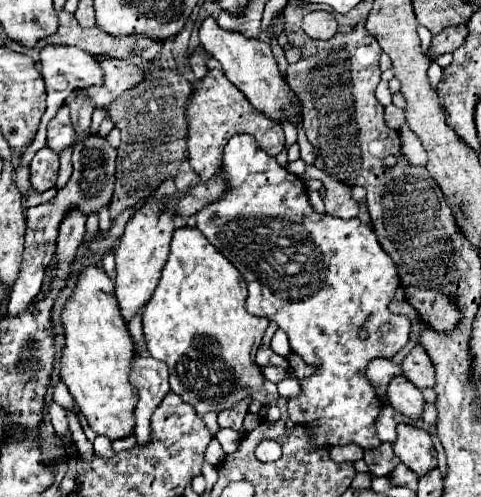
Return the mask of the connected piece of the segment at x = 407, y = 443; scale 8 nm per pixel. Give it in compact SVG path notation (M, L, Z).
M397 425L397 441L393 443L395 455L405 463L417 477L427 475L437 467L437 453L431 435L411 425Z

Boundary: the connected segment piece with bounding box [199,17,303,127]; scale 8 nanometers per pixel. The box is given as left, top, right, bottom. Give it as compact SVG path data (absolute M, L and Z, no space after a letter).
M213 17L203 21L203 25L199 29L199 39L201 39L203 49L223 65L225 77L249 99L249 103L257 111L261 111L263 115L267 115L269 119L273 119L277 123L287 119L295 127L299 125L299 119L303 115L301 101L291 91L291 87L285 83L283 75L279 73L279 67L271 53L269 43L265 43L261 39L247 39L243 33L225 31L217 25L217 21Z

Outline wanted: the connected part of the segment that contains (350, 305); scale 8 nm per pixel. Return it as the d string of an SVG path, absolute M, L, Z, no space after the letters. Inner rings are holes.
M253 135L231 137L223 153L223 173L227 175L231 189L219 201L195 215L197 229L247 279L247 311L275 321L279 329L287 333L291 351L295 351L305 363L319 367L317 373L301 381L301 395L287 401L289 419L311 431L311 447L315 449L347 443L355 443L363 449L379 447L381 439L377 437L375 419L383 401L377 397L365 369L369 361L377 357L391 359L397 355L407 345L411 333L411 319L387 309L399 285L393 259L379 245L375 231L359 219L345 221L333 215L319 215L307 199L303 179L289 173L275 161L275 157L267 155ZM383 325L389 327L385 335L381 335ZM359 329L369 331L369 341L359 339Z

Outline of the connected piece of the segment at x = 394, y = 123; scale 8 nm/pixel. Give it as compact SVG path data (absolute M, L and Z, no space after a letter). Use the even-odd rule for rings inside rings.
M395 105L385 107L385 123L393 129L393 127L401 127L405 123L405 111L397 109Z

